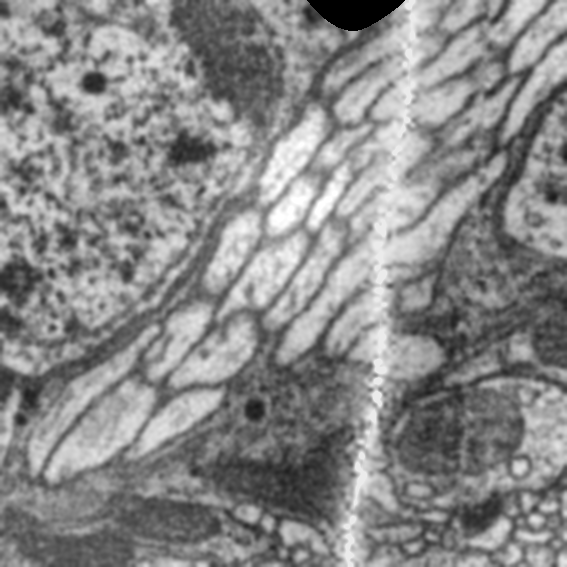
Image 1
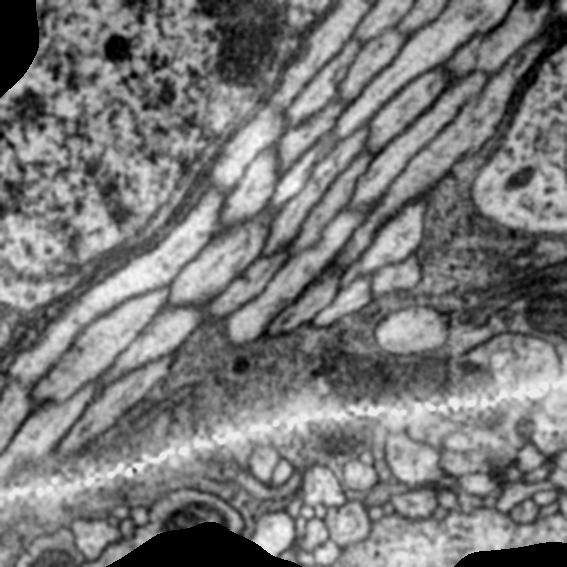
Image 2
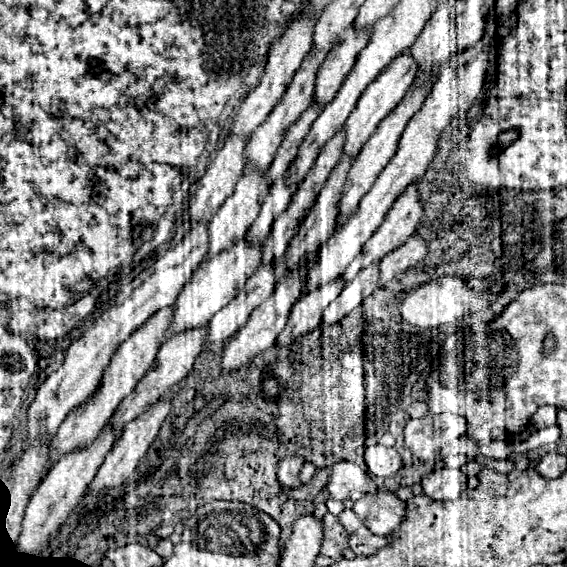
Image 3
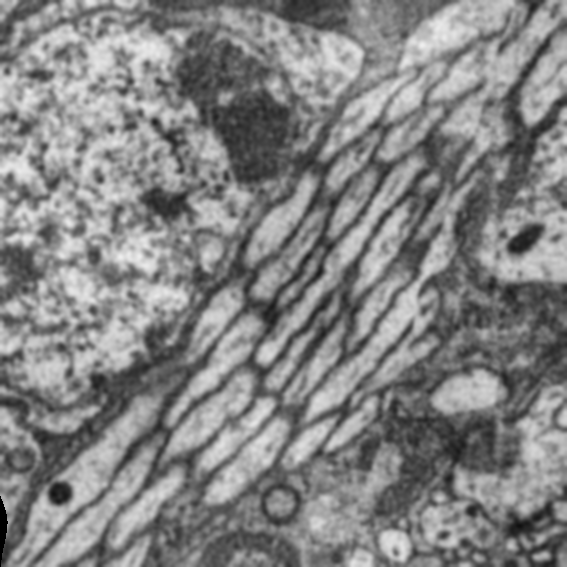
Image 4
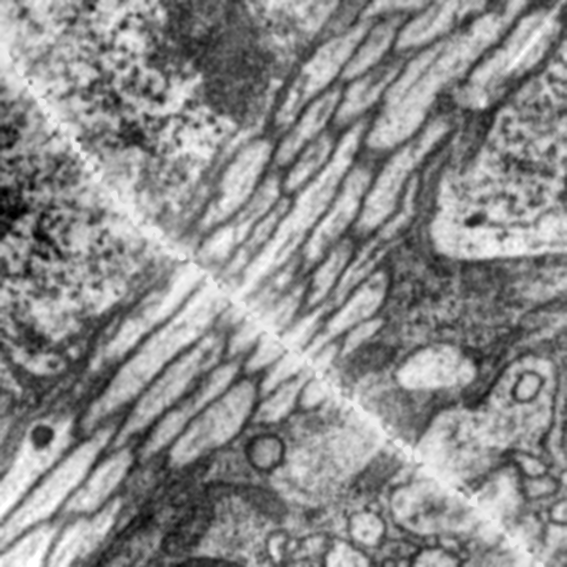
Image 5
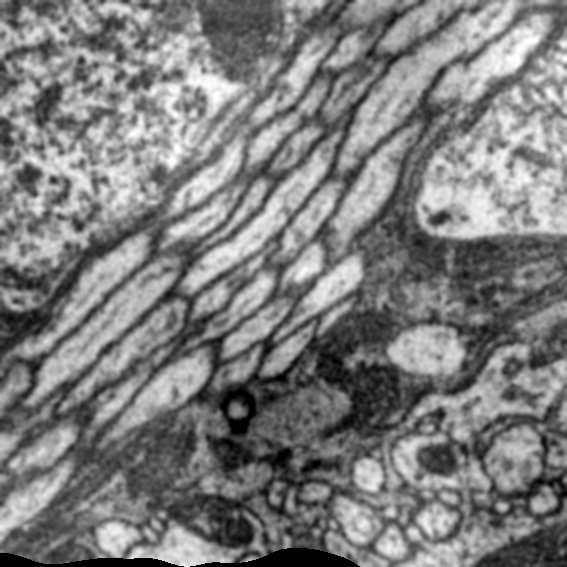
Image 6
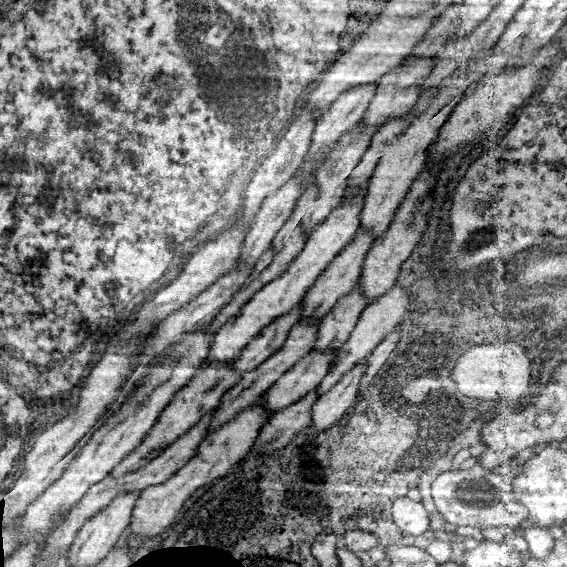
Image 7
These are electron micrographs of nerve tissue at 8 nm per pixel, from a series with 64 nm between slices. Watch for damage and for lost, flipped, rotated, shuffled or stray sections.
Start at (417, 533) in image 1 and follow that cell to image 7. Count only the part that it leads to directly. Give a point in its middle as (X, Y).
(488, 559)

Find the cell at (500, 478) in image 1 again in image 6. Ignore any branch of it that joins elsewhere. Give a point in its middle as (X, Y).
(530, 388)

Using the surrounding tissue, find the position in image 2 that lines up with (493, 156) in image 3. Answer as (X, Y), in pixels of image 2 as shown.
(494, 199)

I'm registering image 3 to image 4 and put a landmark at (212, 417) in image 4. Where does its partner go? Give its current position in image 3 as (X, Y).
(202, 309)

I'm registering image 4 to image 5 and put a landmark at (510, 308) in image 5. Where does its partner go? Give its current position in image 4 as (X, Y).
(549, 336)

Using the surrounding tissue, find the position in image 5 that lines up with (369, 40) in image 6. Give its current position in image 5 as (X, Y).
(363, 69)

